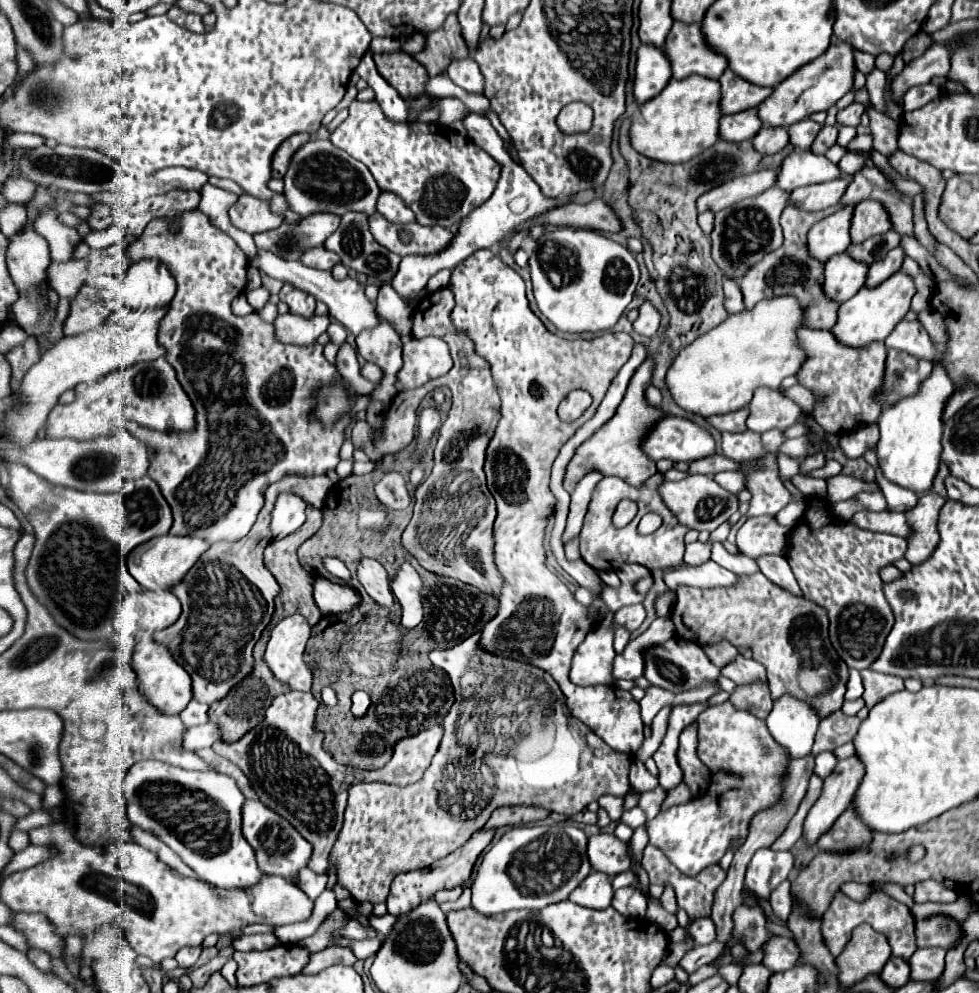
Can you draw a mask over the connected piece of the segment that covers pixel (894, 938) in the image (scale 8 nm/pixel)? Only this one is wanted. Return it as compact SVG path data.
M839 891L833 897L829 909L823 913L823 937L825 937L827 947L829 947L833 957L839 955L839 949L845 949L846 940L850 939L853 929L863 923L869 923L875 931L887 935L887 939L891 943L891 949L893 949L893 957L911 957L917 951L917 943L915 943L915 919L913 919L913 913L911 913L911 909L907 905L899 903L897 899L889 897L883 891L873 891L861 903L849 899L847 895L843 895Z

